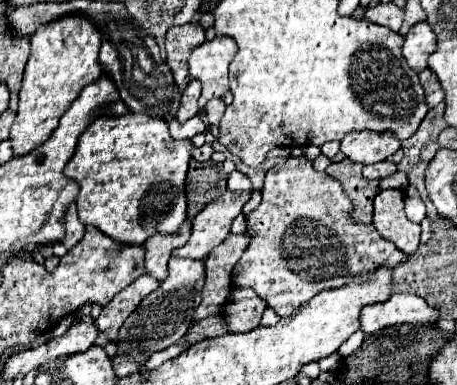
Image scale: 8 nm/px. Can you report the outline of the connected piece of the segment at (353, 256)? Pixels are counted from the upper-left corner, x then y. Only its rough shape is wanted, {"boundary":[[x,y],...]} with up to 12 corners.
{"boundary":[[306,156],[266,174],[232,288],[286,318],[410,258]]}

